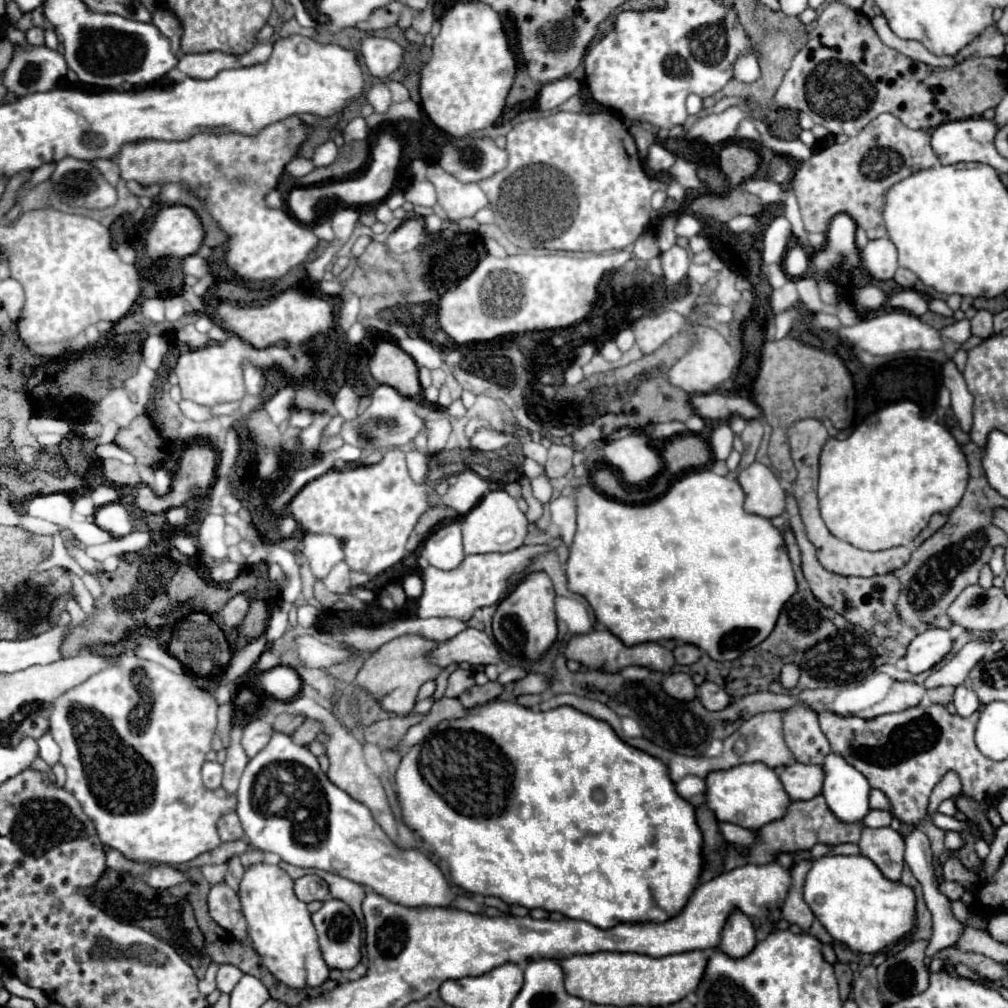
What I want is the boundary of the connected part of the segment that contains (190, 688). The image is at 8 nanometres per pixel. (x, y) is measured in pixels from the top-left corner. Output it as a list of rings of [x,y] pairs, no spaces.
[[[130,650],[112,658],[110,668],[94,674],[84,684],[76,686],[74,690],[66,692],[64,696],[60,696],[56,700],[54,710],[52,710],[52,738],[56,740],[56,744],[62,750],[60,764],[66,768],[64,788],[74,794],[74,798],[80,802],[84,814],[94,822],[94,828],[98,830],[98,838],[104,846],[108,846],[112,850],[118,850],[122,856],[126,856],[128,860],[134,860],[134,862],[170,864],[170,866],[190,862],[192,858],[220,846],[220,838],[218,838],[218,832],[216,832],[216,820],[222,814],[236,808],[236,798],[228,796],[222,788],[204,790],[204,784],[202,784],[202,778],[200,778],[200,768],[206,760],[206,754],[212,748],[212,736],[214,736],[214,730],[216,730],[216,712],[218,712],[216,700],[210,696],[210,692],[198,688],[188,674],[174,674],[174,672],[166,670],[164,666],[160,666],[156,662],[142,660],[142,658],[134,656],[134,652],[130,652]]]

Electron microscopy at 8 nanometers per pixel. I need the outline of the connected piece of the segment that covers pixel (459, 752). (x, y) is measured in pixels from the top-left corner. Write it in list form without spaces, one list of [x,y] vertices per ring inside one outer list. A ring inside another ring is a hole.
[[[492,700],[470,710],[466,718],[442,722],[424,742],[412,746],[396,772],[398,802],[402,808],[404,822],[426,842],[432,844],[440,858],[448,860],[452,882],[466,892],[482,896],[498,896],[506,904],[520,904],[526,908],[542,908],[546,912],[560,912],[574,920],[590,922],[602,930],[614,928],[618,922],[624,924],[662,924],[678,916],[686,902],[692,898],[700,884],[702,874],[702,832],[696,824],[696,808],[678,796],[674,782],[670,780],[668,768],[662,760],[626,746],[606,722],[590,718],[572,706],[558,706],[548,712],[534,712],[512,700]]]

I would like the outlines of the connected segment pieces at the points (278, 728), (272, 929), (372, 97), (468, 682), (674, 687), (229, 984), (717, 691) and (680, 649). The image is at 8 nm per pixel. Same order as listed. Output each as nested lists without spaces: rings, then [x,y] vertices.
[[[280,714],[276,720],[274,720],[274,726],[272,730],[274,732],[286,732],[286,734],[292,734],[304,720],[302,718],[296,718],[296,716],[288,716],[288,714]]]
[[[262,862],[244,870],[244,878],[240,882],[240,902],[248,922],[248,936],[254,950],[260,954],[262,964],[284,986],[294,990],[318,988],[328,980],[330,968],[320,954],[310,912],[306,910],[306,904],[294,896],[292,884],[292,878],[276,864]]]
[[[376,84],[368,90],[368,102],[376,108],[376,112],[384,114],[390,106],[390,90],[386,88],[386,84]]]
[[[456,670],[448,678],[448,690],[446,696],[458,698],[462,692],[466,692],[470,686],[474,686],[474,674],[470,670]]]
[[[684,672],[668,674],[662,682],[662,688],[668,696],[672,696],[674,700],[680,700],[680,702],[690,702],[696,698],[696,686],[692,682],[692,676],[684,674]]]
[[[230,964],[220,966],[220,970],[218,970],[218,974],[216,974],[218,990],[230,994],[230,992],[234,990],[234,986],[238,984],[238,978],[242,978],[242,970],[238,970],[236,966],[230,966]]]
[[[704,682],[698,686],[698,700],[706,710],[722,710],[730,704],[730,696],[714,682]]]
[[[678,644],[678,646],[674,648],[674,658],[676,658],[676,662],[678,662],[678,664],[686,664],[686,666],[698,662],[700,654],[702,654],[702,652],[700,652],[696,646],[690,646],[690,644]]]

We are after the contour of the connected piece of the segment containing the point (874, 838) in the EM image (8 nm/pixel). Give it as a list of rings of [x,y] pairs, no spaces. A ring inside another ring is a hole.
[[[862,828],[860,854],[870,858],[886,878],[900,880],[904,868],[904,838],[892,828]]]

